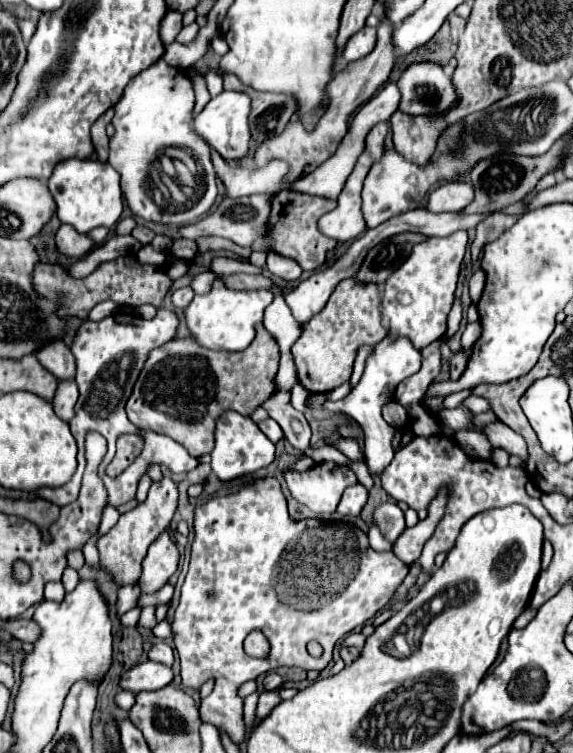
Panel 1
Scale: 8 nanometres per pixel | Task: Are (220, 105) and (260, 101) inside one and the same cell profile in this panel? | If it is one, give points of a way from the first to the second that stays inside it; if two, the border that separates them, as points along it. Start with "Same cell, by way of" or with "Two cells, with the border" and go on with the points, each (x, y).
Two cells, with the border (224, 91), (237, 91), (245, 93), (247, 94), (247, 96), (249, 96), (251, 101), (251, 111), (248, 117), (248, 125), (250, 128), (252, 142)

